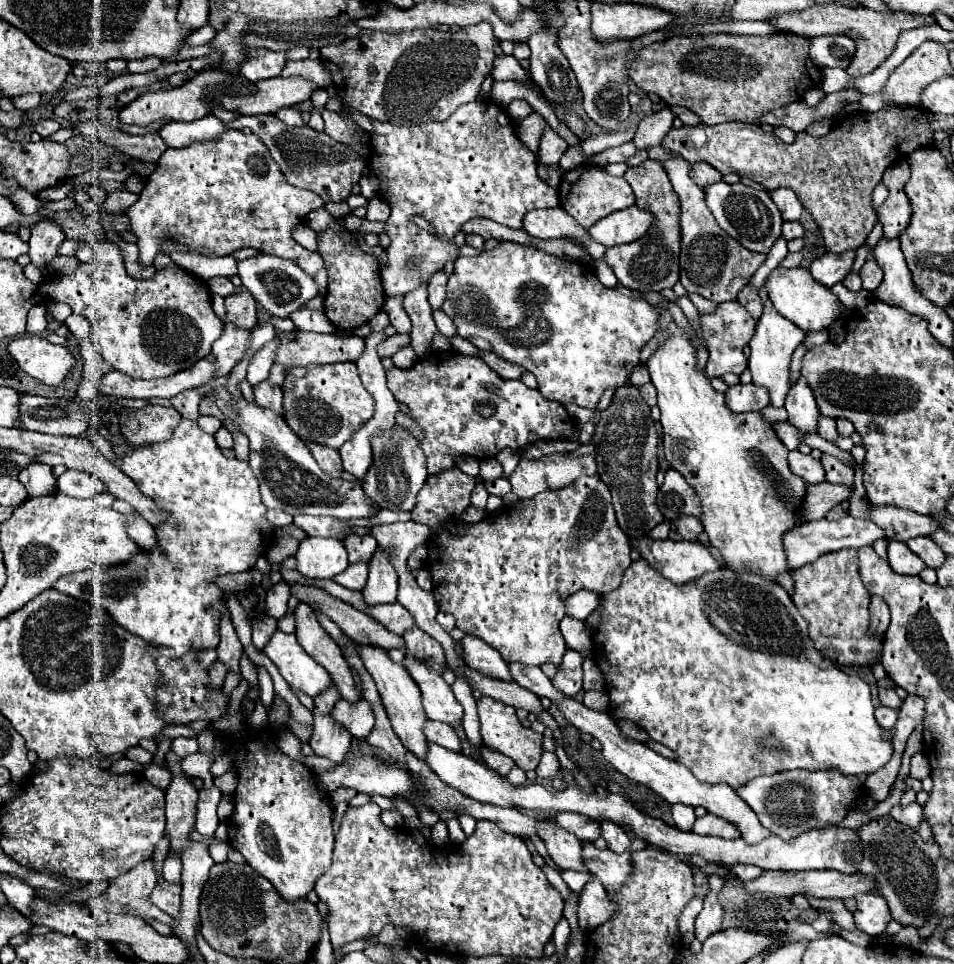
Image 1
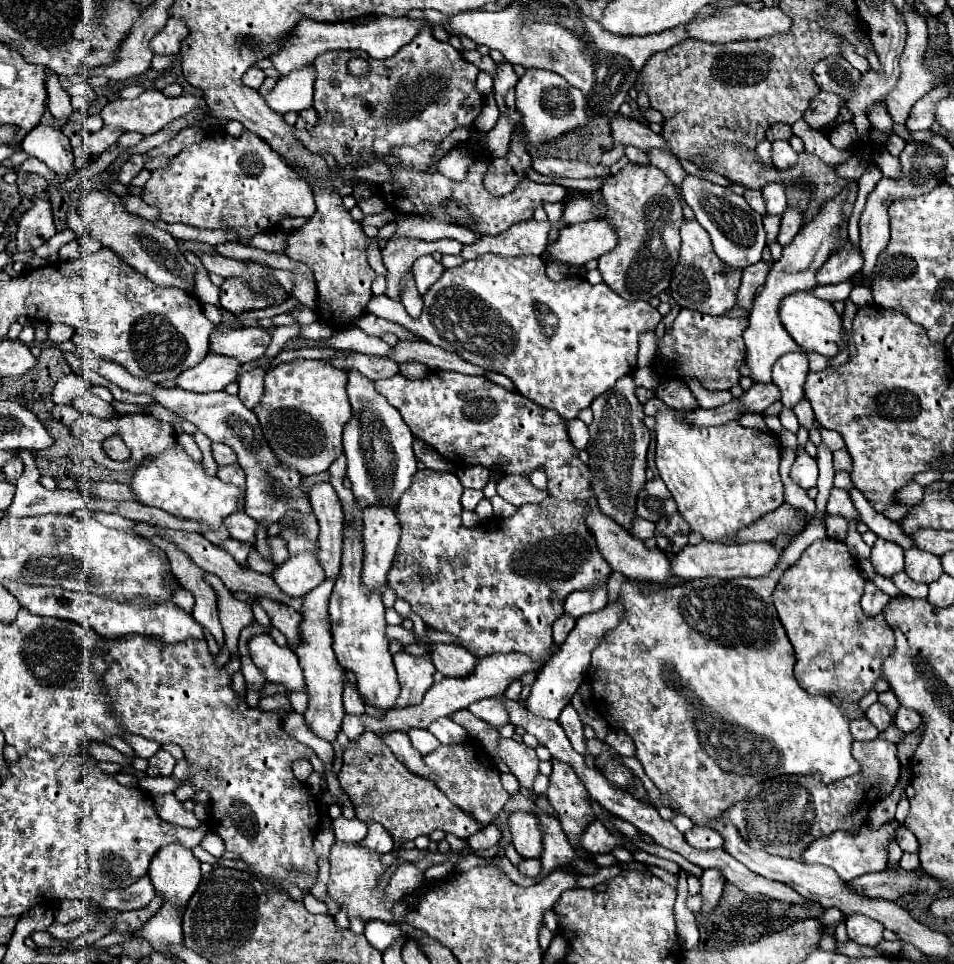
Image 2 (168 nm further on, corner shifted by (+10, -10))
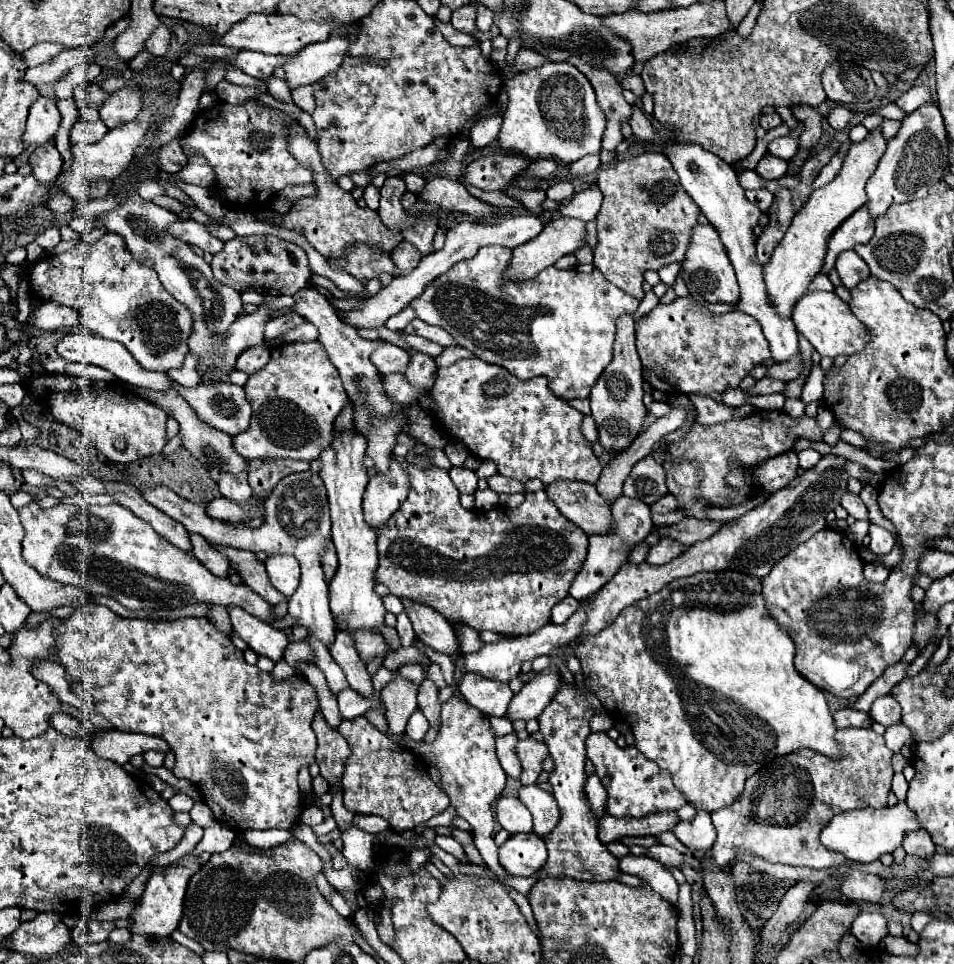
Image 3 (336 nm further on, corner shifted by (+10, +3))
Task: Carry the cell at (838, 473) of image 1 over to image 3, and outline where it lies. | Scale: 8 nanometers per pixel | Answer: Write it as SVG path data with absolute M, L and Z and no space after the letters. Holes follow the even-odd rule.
M844 491L842 493L842 503L840 503L852 517L856 519L868 519L868 511L866 511L866 505L862 503L862 499L850 491Z

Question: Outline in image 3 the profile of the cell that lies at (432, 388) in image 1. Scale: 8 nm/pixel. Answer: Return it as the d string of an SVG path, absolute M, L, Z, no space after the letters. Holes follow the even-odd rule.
M478 357L474 359L462 359L456 361L450 367L438 369L436 381L432 389L422 389L412 385L406 375L386 375L384 377L384 389L386 393L402 407L410 407L418 403L420 399L432 401L432 415L434 419L444 427L444 431L456 439L462 441L470 453L474 453L480 459L492 459L498 465L498 473L506 477L514 477L522 483L528 479L538 477L544 485L550 485L554 481L586 481L596 483L598 475L602 473L602 465L598 457L592 453L590 443L580 433L580 423L584 415L574 409L570 403L558 399L544 377L536 377L530 381L520 381L514 375L510 375L506 369L498 365L490 365Z

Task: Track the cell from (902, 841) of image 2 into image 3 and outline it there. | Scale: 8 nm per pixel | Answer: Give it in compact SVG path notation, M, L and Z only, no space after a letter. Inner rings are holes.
M918 829L918 831L910 831L904 835L904 845L908 855L918 855L918 857L930 857L934 855L934 843L928 835L928 831Z

